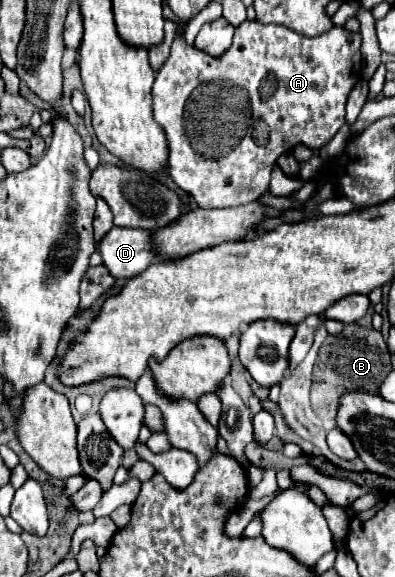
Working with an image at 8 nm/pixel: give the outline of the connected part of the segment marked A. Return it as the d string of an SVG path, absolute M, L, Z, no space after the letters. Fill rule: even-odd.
M243 21L235 29L233 45L223 57L211 57L185 45L183 31L171 47L171 57L159 69L151 91L153 117L161 125L169 143L169 175L183 191L191 193L203 209L237 207L259 199L269 189L271 169L281 153L303 143L321 149L345 123L345 103L349 91L362 78L359 33L333 27L319 37L303 37L287 27ZM195 91L195 125L187 115L187 103Z

